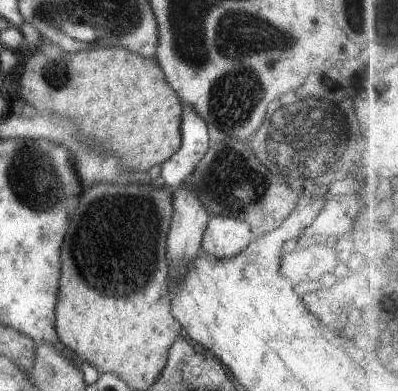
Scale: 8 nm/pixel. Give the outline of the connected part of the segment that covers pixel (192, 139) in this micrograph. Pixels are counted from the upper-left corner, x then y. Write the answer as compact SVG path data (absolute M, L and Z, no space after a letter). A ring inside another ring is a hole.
M182 102L181 143L178 151L161 165L160 179L168 188L182 184L200 163L202 155L210 147L210 135L206 122L190 105Z

